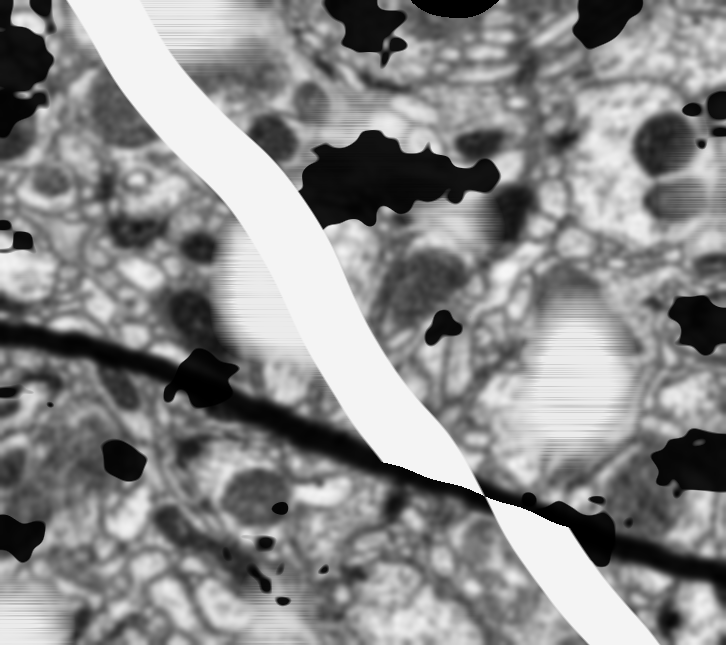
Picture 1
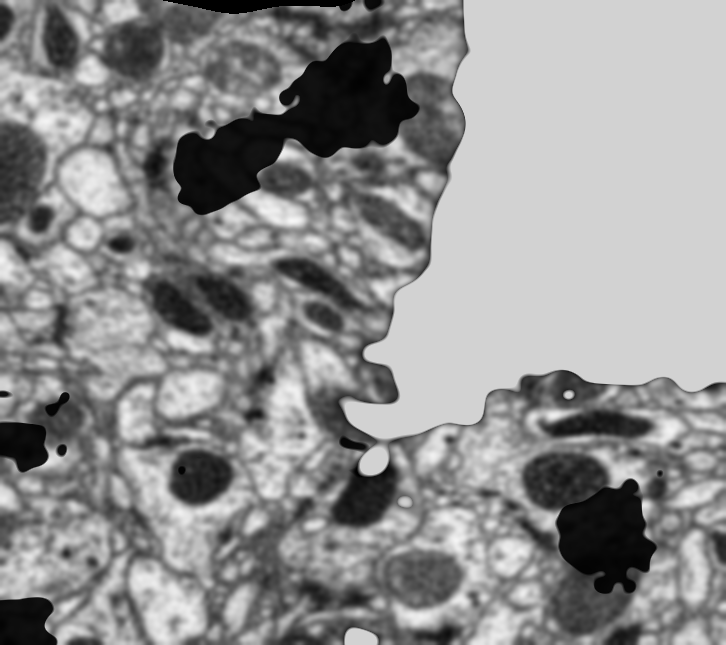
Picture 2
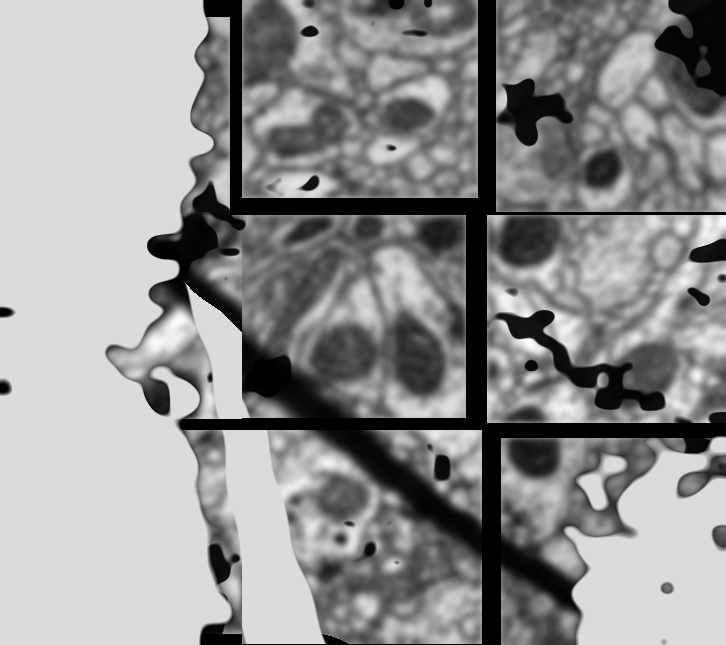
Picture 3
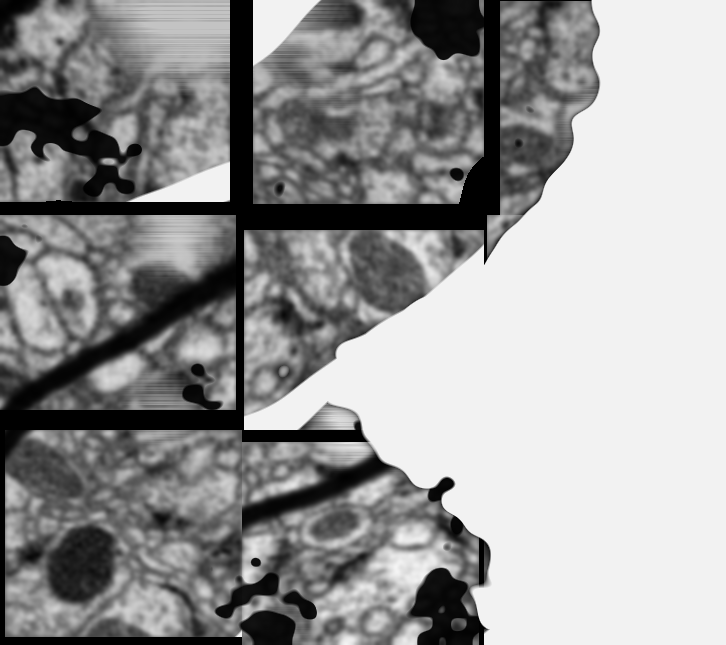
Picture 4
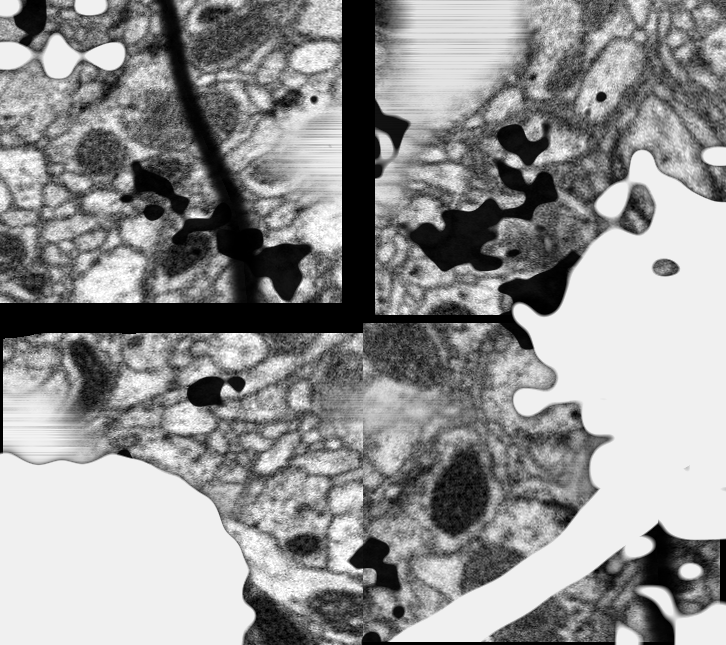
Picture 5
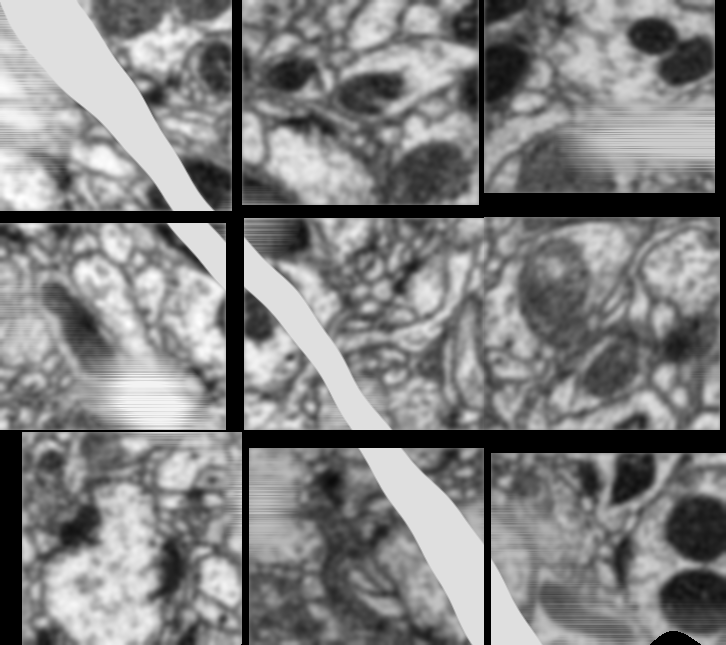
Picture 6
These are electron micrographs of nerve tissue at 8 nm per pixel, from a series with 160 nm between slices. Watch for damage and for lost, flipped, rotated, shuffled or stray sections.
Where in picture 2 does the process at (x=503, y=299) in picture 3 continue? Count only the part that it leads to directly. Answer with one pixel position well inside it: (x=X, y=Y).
(x=184, y=394)

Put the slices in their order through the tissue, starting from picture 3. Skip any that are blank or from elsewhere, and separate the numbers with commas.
3, 2, 4, 5, 1, 6

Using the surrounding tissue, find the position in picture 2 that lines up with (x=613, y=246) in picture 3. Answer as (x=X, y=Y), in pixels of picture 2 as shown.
(x=106, y=307)

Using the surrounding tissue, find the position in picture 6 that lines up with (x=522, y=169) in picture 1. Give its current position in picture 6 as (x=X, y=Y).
(x=522, y=40)

